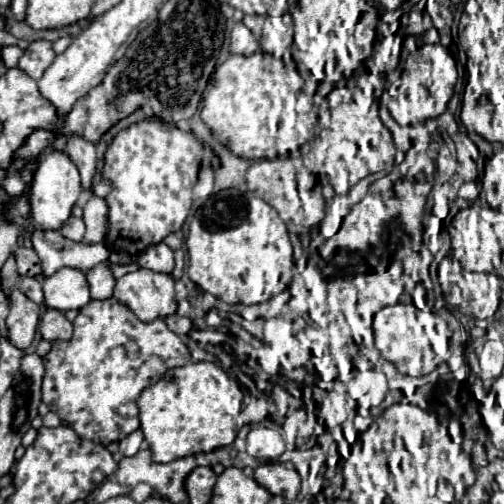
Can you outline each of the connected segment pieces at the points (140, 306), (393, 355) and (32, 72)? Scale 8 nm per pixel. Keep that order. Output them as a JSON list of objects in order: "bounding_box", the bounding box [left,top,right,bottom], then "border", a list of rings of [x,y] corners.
[{"bounding_box":[113,269,177,323],"border":[[[137,269],[117,279],[113,297],[147,323],[177,311],[173,285],[175,281],[171,275],[155,273],[151,269]]]},{"bounding_box":[373,305,423,377],"border":[[[391,305],[391,307],[383,307],[379,313],[375,313],[373,317],[373,335],[375,335],[375,347],[379,349],[379,353],[391,361],[399,373],[403,375],[411,375],[411,377],[421,377],[421,357],[423,357],[423,347],[421,347],[421,339],[417,337],[415,331],[415,305]]]},{"bounding_box":[17,39,55,81],"border":[[[39,39],[39,41],[33,41],[27,47],[27,51],[19,59],[17,67],[21,71],[25,71],[29,77],[33,77],[35,81],[39,81],[41,75],[43,75],[43,71],[53,63],[53,59],[55,59],[53,43],[45,41],[45,39]]]}]

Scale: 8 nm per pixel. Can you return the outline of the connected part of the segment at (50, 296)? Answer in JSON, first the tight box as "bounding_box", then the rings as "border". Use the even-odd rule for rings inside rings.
{"bounding_box":[43,267,91,311],"border":[[[63,267],[55,275],[45,279],[43,293],[45,293],[45,305],[57,311],[81,309],[91,301],[85,273],[71,267]]]}

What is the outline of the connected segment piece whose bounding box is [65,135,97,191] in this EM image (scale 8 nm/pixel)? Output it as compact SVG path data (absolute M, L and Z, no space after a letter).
M79 135L67 137L65 143L65 153L69 159L75 163L75 167L81 173L81 183L85 191L91 191L93 177L95 177L95 167L97 167L97 155L95 155L95 145L89 141L83 141Z

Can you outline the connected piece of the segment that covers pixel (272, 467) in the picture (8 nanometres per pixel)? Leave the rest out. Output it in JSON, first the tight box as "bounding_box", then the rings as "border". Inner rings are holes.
{"bounding_box":[255,463,301,501],"border":[[[267,463],[255,469],[255,481],[263,485],[271,495],[281,495],[293,501],[299,495],[301,479],[295,469],[283,467],[281,463]]]}

